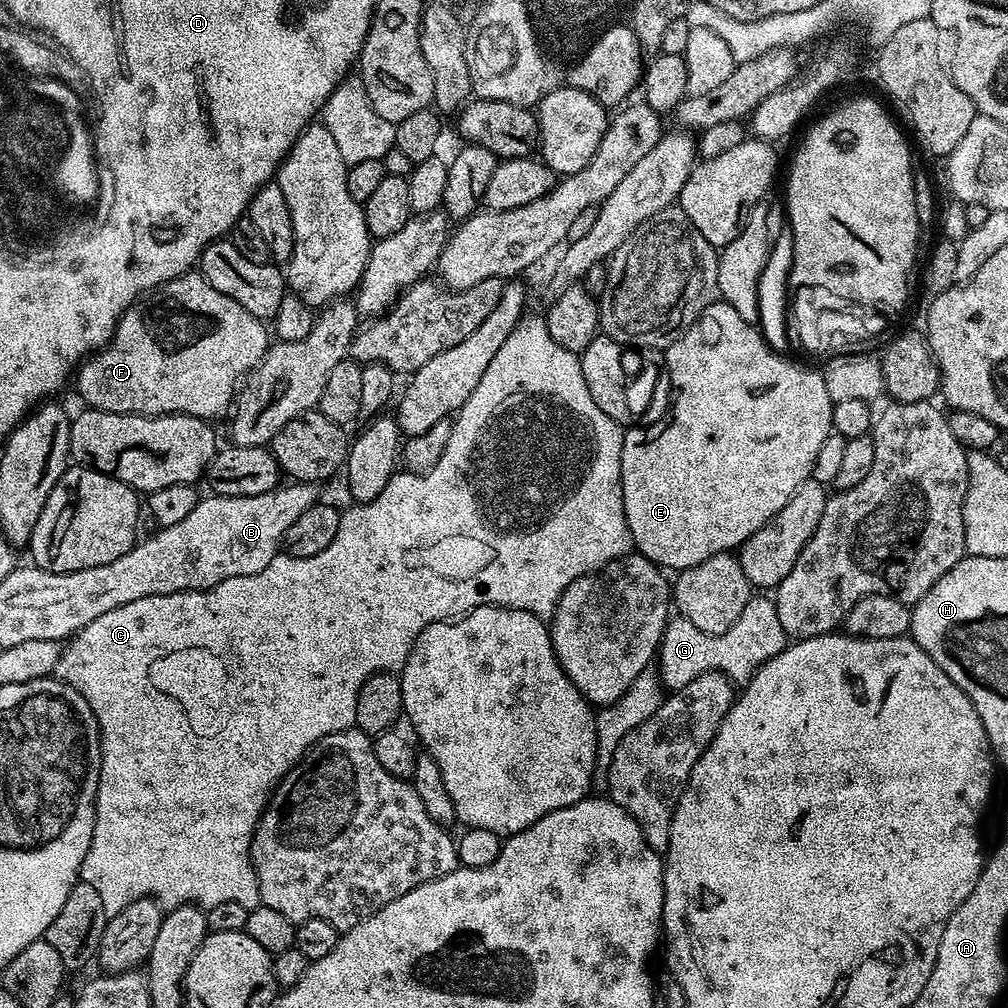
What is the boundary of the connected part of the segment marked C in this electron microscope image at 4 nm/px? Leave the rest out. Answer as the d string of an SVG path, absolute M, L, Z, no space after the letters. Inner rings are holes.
M525 315L510 338L506 338L502 350L494 354L490 366L486 366L486 374L482 374L482 382L474 386L474 394L470 394L455 413L450 442L446 442L438 466L421 476L407 470L397 471L390 482L386 482L386 490L382 490L378 498L344 508L340 513L338 534L326 550L306 558L278 554L266 570L249 576L226 578L226 582L218 582L218 586L204 592L175 592L126 602L126 606L106 610L102 618L94 618L94 622L71 637L63 645L54 676L86 698L100 731L100 777L94 834L90 838L90 850L86 850L86 858L80 867L79 879L98 890L108 917L126 910L130 902L147 896L165 910L183 904L194 904L207 910L222 902L238 902L250 910L257 908L261 904L260 887L251 854L256 825L260 823L260 817L281 778L304 758L308 749L323 736L355 725L358 690L362 690L362 682L366 682L368 676L375 672L399 673L418 634L422 634L426 625L439 620L453 621L487 604L526 610L541 618L551 617L570 582L579 576L591 576L633 551L620 481L624 433L625 429L616 424L614 418L602 414L594 398L590 398L586 378L582 378L579 355L558 346L558 342L550 338L543 315Z

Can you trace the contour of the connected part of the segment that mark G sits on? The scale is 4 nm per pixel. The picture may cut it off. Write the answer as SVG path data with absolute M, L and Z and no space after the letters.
M753 595L746 602L746 610L742 610L738 622L734 622L730 630L717 636L698 630L698 626L694 626L694 622L690 622L685 616L673 615L660 639L658 675L661 685L668 690L685 688L687 684L694 682L694 678L707 672L721 672L736 686L747 684L748 679L763 664L770 662L770 658L774 658L790 643L786 630L782 630L775 599L768 597L767 600L764 596L767 595Z

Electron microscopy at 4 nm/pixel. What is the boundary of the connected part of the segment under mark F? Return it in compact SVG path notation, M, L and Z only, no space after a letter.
M199 271L184 272L178 278L166 282L158 288L153 288L151 292L137 300L136 303L131 304L122 313L119 322L116 323L112 339L99 352L83 361L80 367L76 369L74 385L76 384L77 390L80 391L81 398L88 400L84 402L103 412L121 412L133 416L197 416L199 420L211 421L212 416L220 416L224 411L225 415L229 411L238 381L247 377L248 373L260 363L265 352L268 351L270 332L269 329L267 332L264 328L267 328L265 321L260 320L254 314L250 314L250 310L242 310L242 306L238 306L238 302L234 302L234 298L226 298L226 294L218 294L218 290L214 290L214 286L210 286L210 282L206 282L206 278L200 275Z

